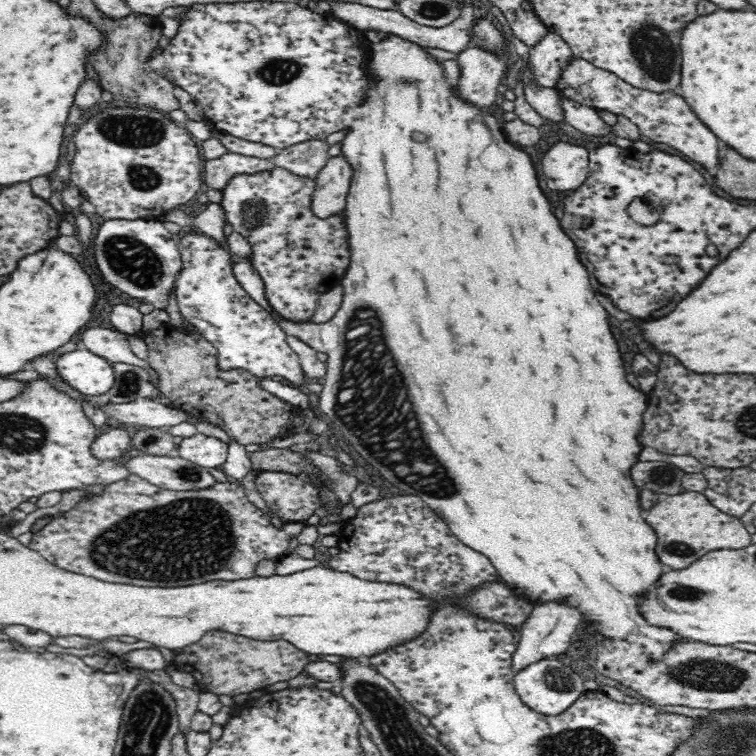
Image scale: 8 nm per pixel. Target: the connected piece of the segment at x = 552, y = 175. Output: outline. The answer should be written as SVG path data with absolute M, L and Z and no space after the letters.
M556 143L544 156L542 172L550 188L568 193L576 190L590 173L589 151L571 143Z

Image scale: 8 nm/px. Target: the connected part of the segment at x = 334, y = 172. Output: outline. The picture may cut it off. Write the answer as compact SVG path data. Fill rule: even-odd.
M334 156L327 161L318 172L312 194L311 208L316 217L328 218L345 212L352 178L352 166L344 156Z

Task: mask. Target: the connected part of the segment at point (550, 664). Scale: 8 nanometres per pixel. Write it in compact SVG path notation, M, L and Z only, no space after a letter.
M548 658L529 664L514 675L514 687L524 704L538 713L556 716L564 712L582 693L589 688L582 675L575 673L570 666L562 664L559 658Z

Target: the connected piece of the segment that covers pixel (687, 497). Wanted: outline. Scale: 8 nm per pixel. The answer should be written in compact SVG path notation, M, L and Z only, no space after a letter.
M683 490L675 495L667 495L664 500L657 502L654 508L644 510L644 520L658 534L656 552L660 556L660 562L674 570L688 568L694 560L702 558L712 550L738 550L752 544L746 524L739 518L718 510L703 492Z

